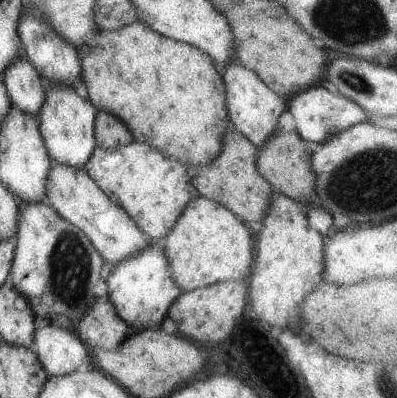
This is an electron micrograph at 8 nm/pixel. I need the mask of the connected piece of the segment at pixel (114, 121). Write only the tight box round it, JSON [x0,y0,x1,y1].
[94,110,135,149]

